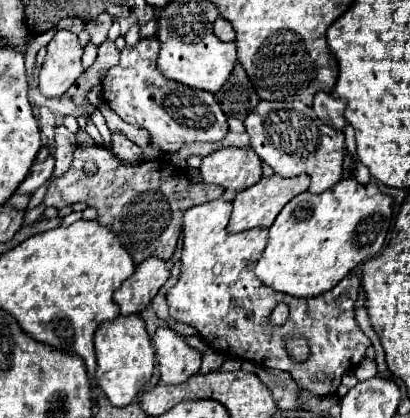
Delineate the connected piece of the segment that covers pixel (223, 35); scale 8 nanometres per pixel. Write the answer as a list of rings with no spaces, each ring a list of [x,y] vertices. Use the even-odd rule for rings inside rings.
[[[218,17],[216,23],[214,23],[214,35],[222,41],[234,41],[236,35],[234,35],[234,27],[232,23],[228,23],[224,17]]]

